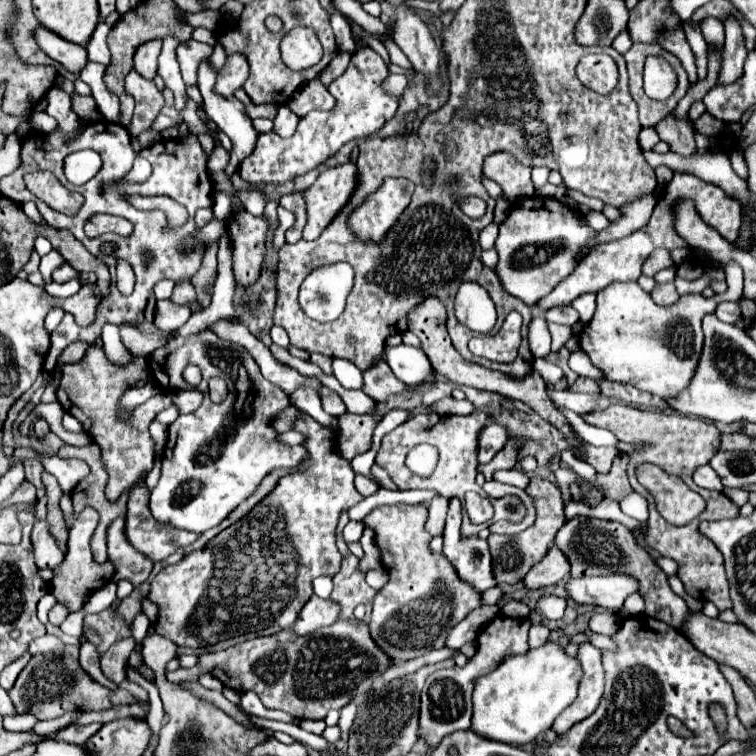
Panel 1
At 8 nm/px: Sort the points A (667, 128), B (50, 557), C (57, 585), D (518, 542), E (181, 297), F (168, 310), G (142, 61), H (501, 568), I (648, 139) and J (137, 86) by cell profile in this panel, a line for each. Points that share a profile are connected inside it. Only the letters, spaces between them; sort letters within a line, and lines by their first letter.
A
B
C
D H
E
F
G
I
J

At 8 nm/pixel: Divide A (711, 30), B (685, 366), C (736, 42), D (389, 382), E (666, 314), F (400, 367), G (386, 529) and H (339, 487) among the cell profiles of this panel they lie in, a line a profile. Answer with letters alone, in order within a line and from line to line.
A
B E
C
D
F
G
H

